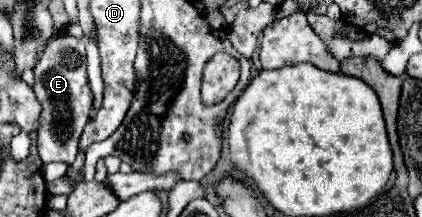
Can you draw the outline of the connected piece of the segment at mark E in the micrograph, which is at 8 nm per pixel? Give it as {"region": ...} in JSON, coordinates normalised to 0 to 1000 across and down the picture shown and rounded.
{"region":[[[133,166],[114,194],[81,323],[81,433],[100,488],[90,581],[90,710],[100,747],[171,756],[185,710],[185,645],[223,488],[223,442],[204,341],[204,230],[194,184],[175,166]]]}

